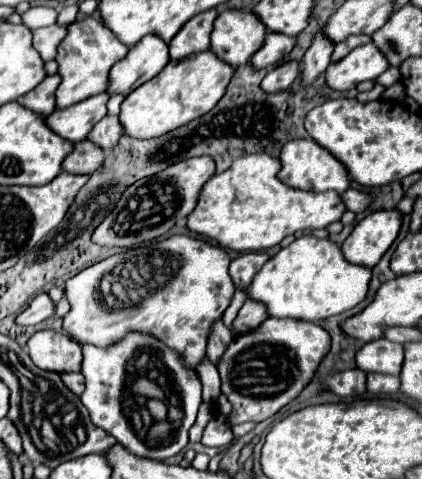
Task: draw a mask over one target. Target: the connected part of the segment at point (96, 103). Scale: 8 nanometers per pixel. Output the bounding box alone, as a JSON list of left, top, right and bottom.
[47,92,111,142]

